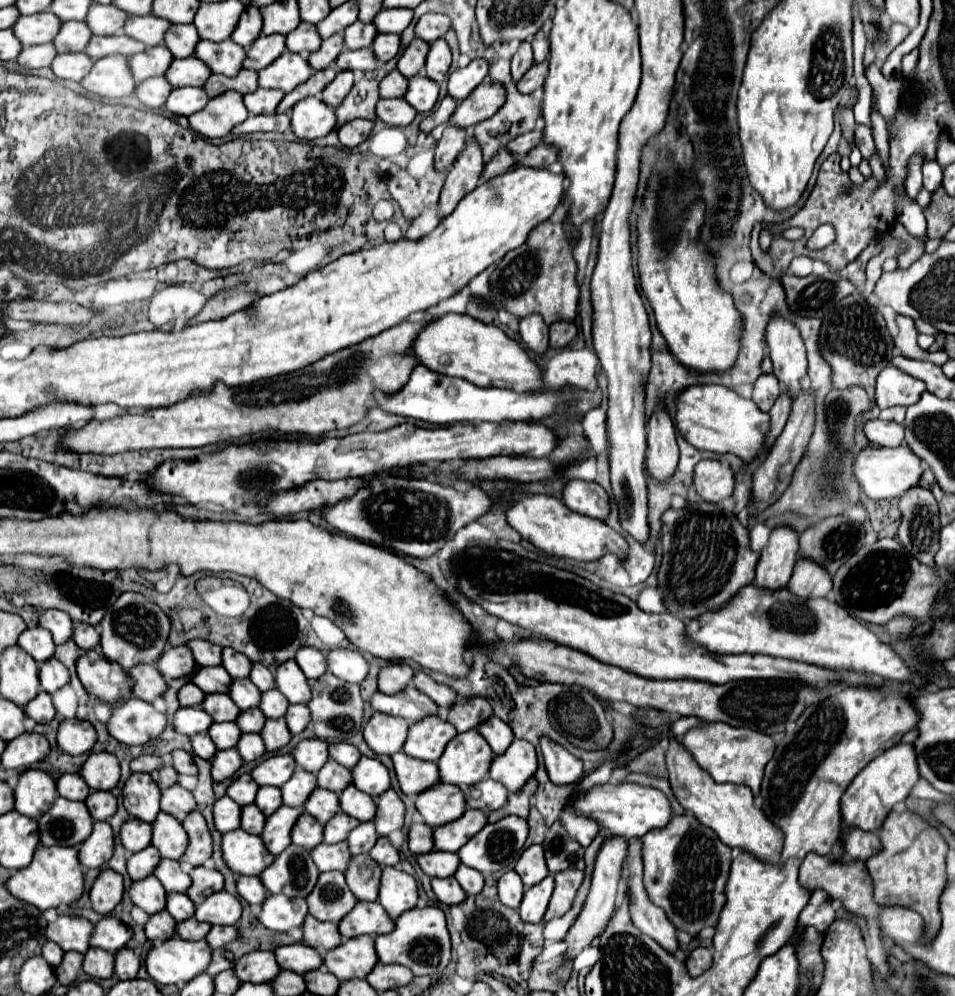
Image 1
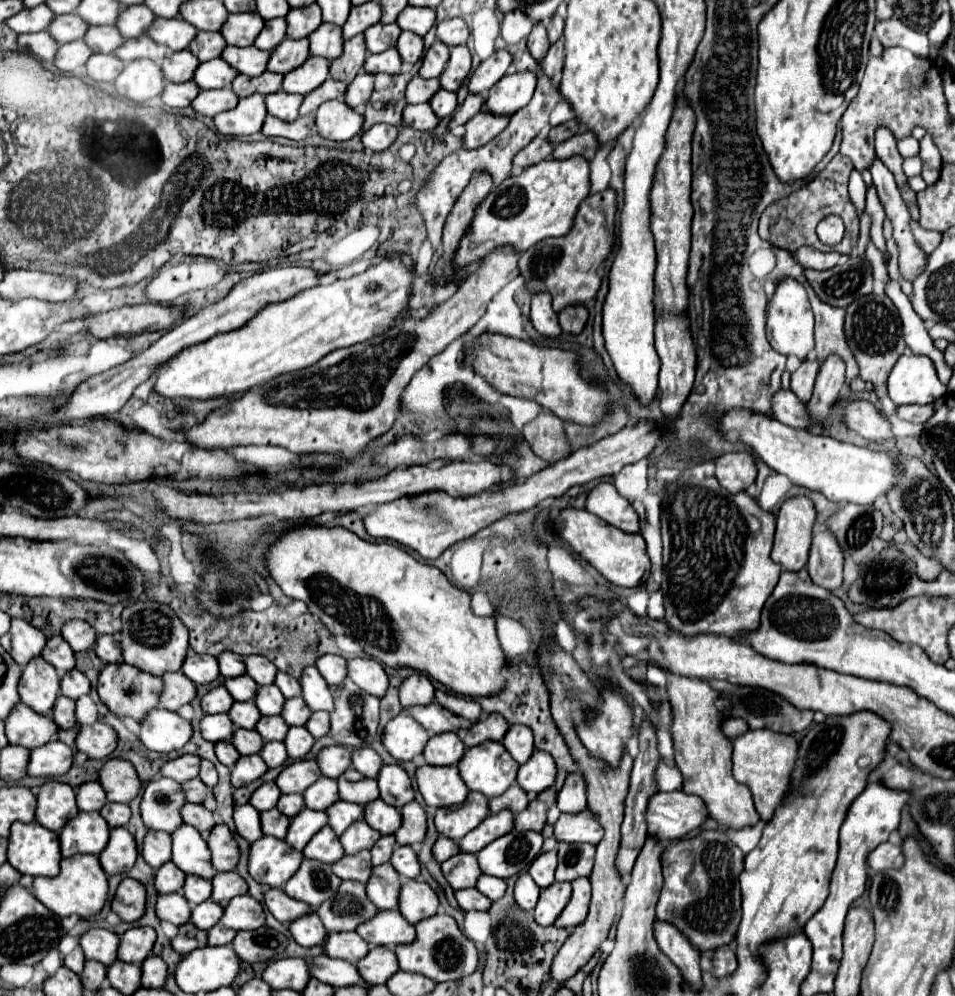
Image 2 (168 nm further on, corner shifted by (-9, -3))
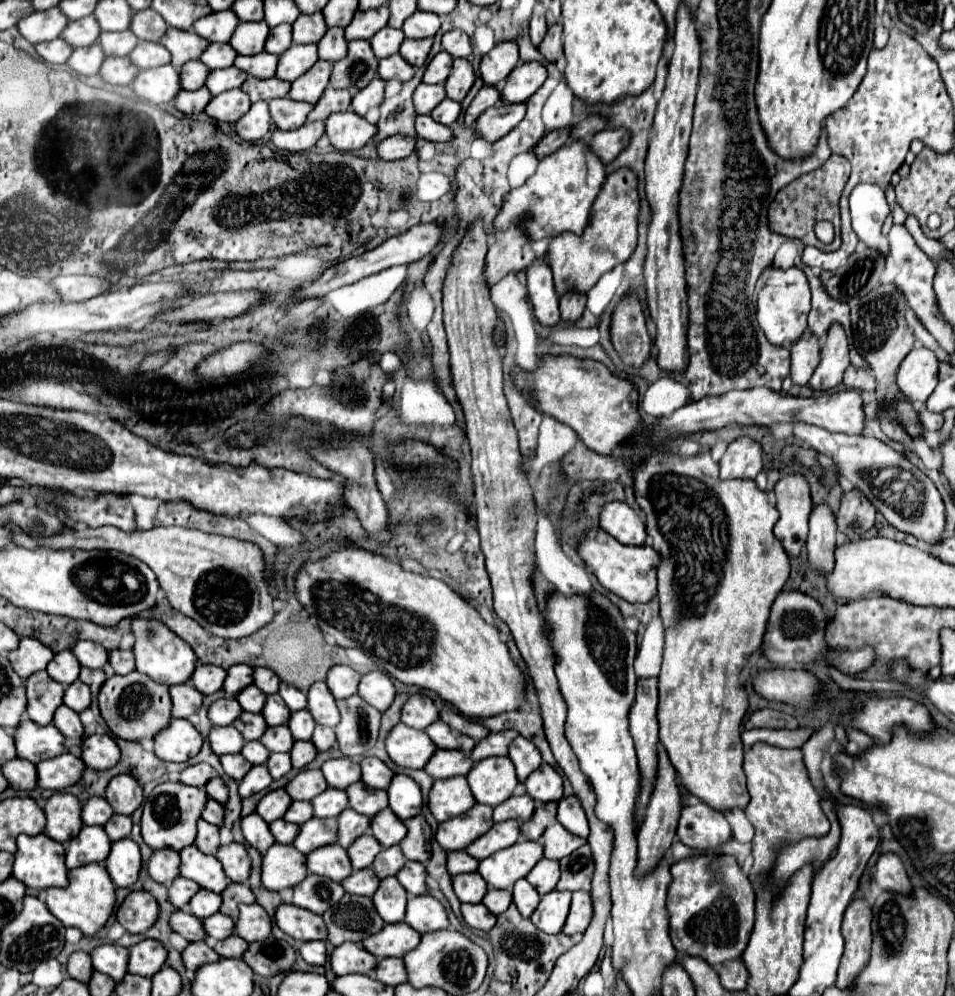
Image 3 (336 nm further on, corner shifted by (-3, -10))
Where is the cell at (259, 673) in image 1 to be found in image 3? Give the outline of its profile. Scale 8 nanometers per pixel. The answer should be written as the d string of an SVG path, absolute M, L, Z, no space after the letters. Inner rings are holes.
M280 683L280 691L278 695L286 701L286 705L290 707L290 711L300 711L306 709L308 701L306 701L306 693L302 693L300 689L288 685L288 683Z

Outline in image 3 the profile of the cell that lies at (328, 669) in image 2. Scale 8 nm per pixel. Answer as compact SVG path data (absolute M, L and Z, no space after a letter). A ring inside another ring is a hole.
M336 665L328 671L328 689L332 691L332 695L336 699L346 699L350 695L354 695L358 691L358 683L360 683L360 673L354 671L348 665Z

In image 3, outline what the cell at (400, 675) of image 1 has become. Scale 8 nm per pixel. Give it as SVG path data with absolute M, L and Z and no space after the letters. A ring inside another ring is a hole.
M410 695L406 705L402 707L402 723L412 729L424 731L432 721L440 719L440 711L434 701L426 695Z

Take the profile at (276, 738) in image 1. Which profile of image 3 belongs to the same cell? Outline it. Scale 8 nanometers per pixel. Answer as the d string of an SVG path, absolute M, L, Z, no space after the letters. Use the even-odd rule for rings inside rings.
M296 741L292 751L290 751L290 757L292 757L292 767L296 769L304 769L310 761L314 761L318 749L312 745L312 741Z

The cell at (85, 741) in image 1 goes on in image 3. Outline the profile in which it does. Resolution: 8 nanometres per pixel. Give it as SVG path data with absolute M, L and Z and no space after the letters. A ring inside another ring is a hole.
M90 735L82 743L82 759L86 767L106 771L120 759L120 747L110 735Z

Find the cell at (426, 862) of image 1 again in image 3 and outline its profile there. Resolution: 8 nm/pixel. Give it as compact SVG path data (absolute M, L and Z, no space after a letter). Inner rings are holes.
M478 873L454 875L452 885L462 903L482 903L484 893L488 893L488 885Z

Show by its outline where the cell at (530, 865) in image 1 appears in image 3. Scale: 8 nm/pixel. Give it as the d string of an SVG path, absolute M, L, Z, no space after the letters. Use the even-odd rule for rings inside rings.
M540 859L538 865L528 873L528 883L532 883L536 887L536 891L540 895L550 893L558 879L560 879L560 865L558 861L550 861L550 859Z

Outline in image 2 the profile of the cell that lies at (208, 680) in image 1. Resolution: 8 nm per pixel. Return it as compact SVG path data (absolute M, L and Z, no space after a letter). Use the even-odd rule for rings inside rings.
M242 674L238 678L224 680L224 688L232 694L234 700L252 700L256 690L258 690L258 684L250 676Z

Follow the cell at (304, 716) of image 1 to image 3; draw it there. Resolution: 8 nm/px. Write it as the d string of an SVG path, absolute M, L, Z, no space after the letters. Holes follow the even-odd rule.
M316 725L314 729L314 737L312 737L312 743L318 747L318 751L328 751L336 741L336 735L330 727L322 727L322 725Z

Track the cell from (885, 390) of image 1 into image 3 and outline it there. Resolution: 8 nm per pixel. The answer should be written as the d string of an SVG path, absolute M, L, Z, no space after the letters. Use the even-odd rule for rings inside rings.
M916 347L910 351L898 369L898 387L912 403L926 401L938 383L938 359L934 351Z

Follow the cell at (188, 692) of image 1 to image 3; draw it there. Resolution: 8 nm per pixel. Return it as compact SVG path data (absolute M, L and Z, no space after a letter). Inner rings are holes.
M222 697L210 705L208 717L216 727L224 727L224 725L232 725L242 711L244 709L240 709L240 703L234 697Z

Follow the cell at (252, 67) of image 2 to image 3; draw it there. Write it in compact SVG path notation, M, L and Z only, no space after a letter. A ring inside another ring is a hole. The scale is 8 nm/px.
M258 53L258 55L250 55L250 57L244 57L244 55L238 55L234 65L242 71L246 71L248 75L254 75L258 79L268 79L268 77L274 77L276 75L276 65L278 65L278 55L272 55L272 53Z

